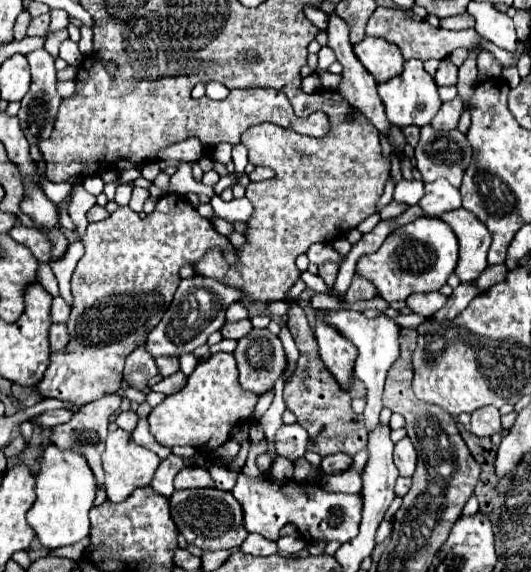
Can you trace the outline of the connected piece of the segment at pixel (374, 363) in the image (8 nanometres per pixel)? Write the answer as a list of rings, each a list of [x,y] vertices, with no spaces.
[[[340,309],[340,311],[326,311],[324,315],[324,323],[328,323],[330,327],[334,327],[338,333],[342,333],[346,339],[350,339],[350,343],[356,345],[358,349],[358,361],[356,361],[356,377],[366,385],[368,389],[368,397],[366,397],[366,411],[364,411],[364,423],[368,433],[378,427],[378,415],[382,411],[382,387],[384,387],[384,379],[388,369],[392,367],[392,363],[398,359],[398,331],[400,327],[388,319],[388,317],[376,317],[376,319],[368,319],[364,317],[360,311],[352,311],[352,309]]]

